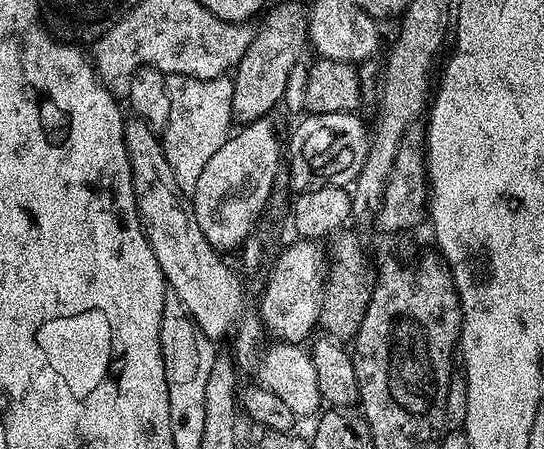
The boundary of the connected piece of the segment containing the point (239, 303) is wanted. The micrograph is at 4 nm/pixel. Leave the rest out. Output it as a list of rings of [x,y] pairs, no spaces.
[[[130,118],[125,124],[125,148],[133,166],[137,214],[141,216],[155,259],[163,269],[168,290],[193,316],[207,338],[220,341],[232,327],[237,327],[232,351],[236,366],[242,372],[257,371],[256,382],[273,391],[299,417],[316,416],[322,410],[323,400],[312,354],[300,343],[273,341],[261,359],[263,324],[256,314],[245,315],[245,287],[240,277],[221,260],[222,252],[216,251],[207,237],[203,237],[203,229],[195,221],[192,198],[179,185],[158,132],[142,119]]]

